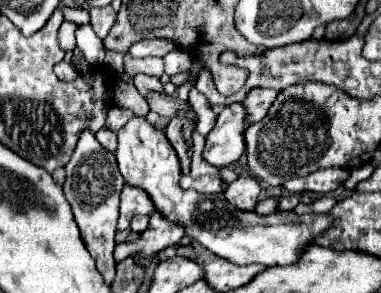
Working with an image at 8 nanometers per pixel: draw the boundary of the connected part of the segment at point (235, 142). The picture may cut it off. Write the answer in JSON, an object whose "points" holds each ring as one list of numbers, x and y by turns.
{"points":[[241,102,225,106,217,116,215,128,205,138,203,158,211,166,229,166,237,162,247,150,243,140,243,130,247,130,247,126,247,112,243,112]]}

